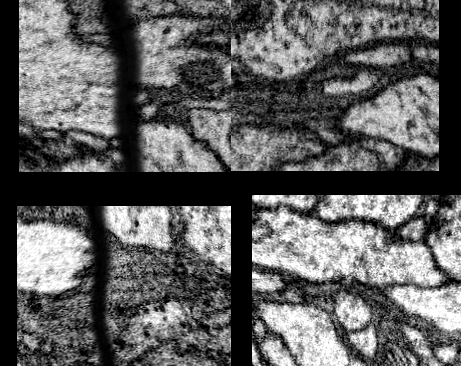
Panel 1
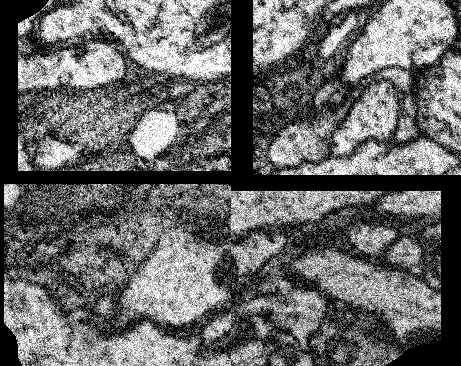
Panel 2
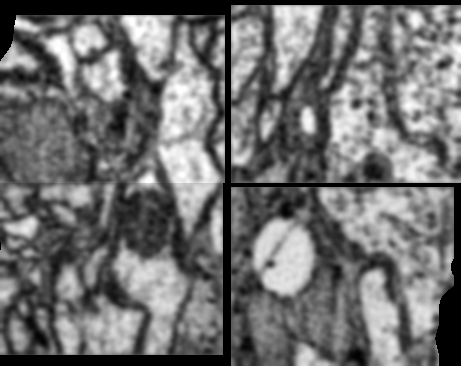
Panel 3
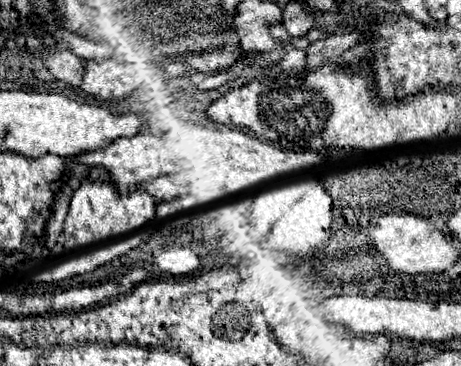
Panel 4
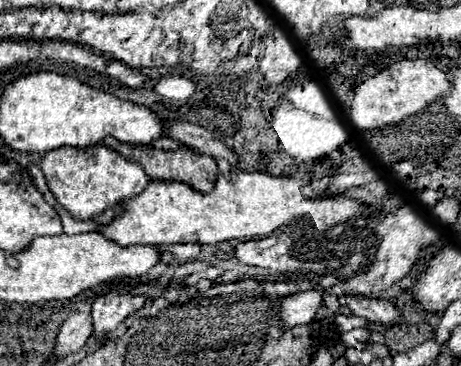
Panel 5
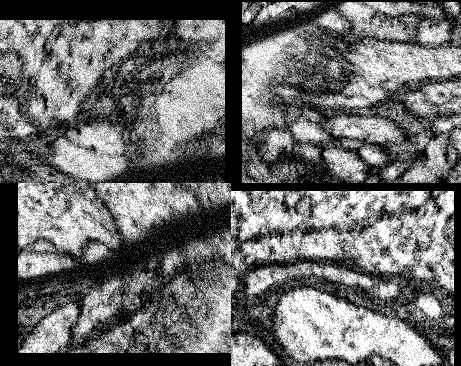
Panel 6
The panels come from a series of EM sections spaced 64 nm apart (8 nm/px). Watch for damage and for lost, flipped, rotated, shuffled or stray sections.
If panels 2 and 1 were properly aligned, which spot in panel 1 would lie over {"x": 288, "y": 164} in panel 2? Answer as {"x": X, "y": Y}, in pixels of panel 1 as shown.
{"x": 261, "y": 205}

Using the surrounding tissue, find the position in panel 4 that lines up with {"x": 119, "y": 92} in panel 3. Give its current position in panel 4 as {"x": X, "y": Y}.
{"x": 129, "y": 95}

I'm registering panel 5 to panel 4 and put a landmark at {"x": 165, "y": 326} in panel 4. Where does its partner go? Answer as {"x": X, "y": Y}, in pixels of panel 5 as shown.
{"x": 155, "y": 27}

